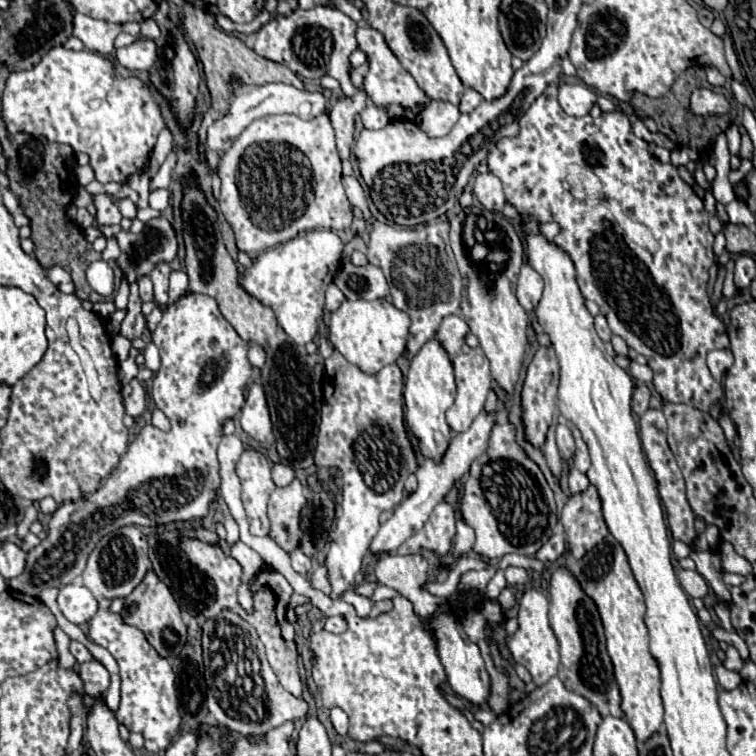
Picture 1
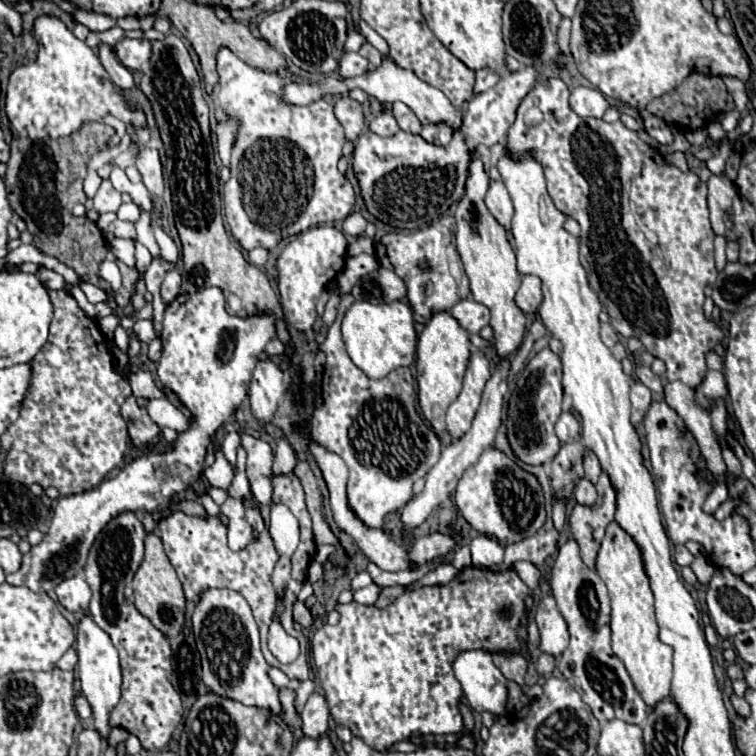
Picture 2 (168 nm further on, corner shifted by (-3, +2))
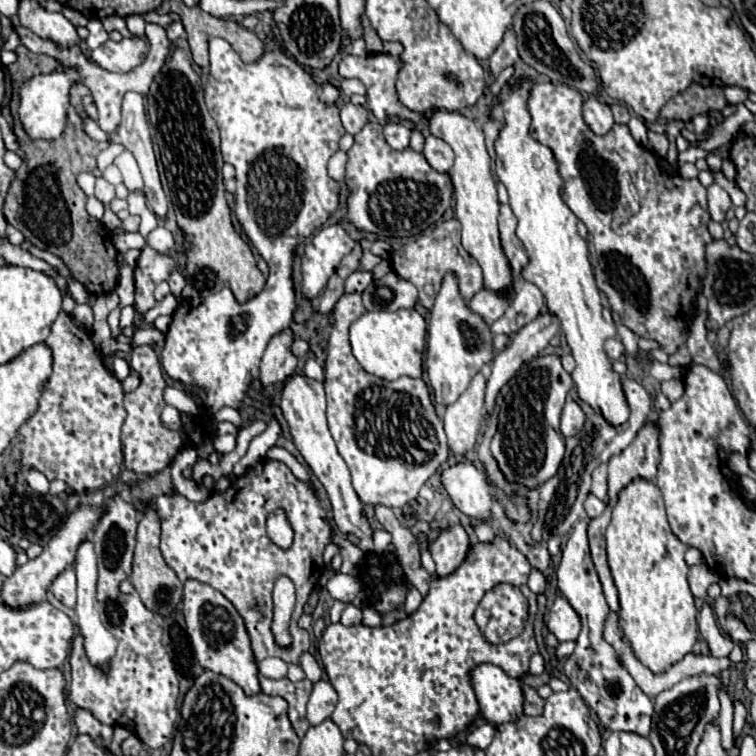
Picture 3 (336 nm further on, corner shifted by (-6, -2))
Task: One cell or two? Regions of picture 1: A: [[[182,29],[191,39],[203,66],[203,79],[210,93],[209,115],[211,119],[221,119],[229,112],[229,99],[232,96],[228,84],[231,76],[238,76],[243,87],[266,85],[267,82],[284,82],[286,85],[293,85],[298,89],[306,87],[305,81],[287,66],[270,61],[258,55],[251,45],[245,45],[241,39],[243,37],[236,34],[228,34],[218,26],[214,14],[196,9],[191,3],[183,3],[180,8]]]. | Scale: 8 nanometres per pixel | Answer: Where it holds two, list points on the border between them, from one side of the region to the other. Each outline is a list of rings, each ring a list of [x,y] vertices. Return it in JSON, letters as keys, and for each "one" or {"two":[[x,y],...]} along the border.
{"A":"one"}

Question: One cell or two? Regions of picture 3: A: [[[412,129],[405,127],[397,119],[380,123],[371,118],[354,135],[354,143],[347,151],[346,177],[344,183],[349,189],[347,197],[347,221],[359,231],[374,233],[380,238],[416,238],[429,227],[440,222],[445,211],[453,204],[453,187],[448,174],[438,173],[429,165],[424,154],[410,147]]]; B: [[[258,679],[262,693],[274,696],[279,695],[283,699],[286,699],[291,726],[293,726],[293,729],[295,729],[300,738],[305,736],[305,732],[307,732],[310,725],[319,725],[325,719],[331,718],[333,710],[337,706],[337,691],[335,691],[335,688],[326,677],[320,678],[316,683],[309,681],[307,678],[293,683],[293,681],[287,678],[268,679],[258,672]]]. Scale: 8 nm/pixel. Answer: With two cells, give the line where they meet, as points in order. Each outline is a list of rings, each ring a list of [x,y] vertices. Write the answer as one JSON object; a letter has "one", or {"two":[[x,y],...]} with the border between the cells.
{"A":{"two":[[383,123],[383,137],[389,145],[397,150],[402,150],[409,146]]},"B":{"two":[[314,683],[305,706],[306,719],[310,724]]}}

